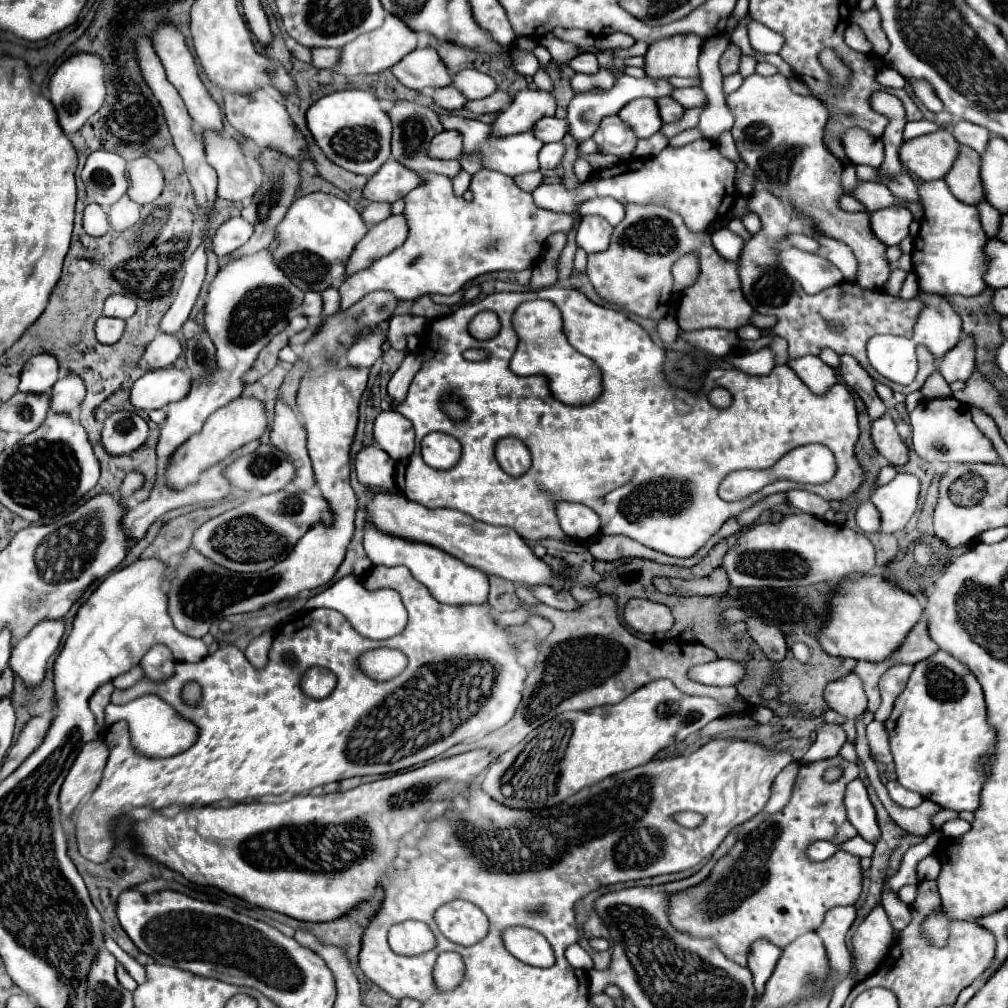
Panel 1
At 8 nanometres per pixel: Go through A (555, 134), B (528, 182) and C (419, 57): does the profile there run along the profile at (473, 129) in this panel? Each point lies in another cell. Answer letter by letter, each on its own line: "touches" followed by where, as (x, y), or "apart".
A: touches (536, 138)
B: touches (526, 173)
C: apart

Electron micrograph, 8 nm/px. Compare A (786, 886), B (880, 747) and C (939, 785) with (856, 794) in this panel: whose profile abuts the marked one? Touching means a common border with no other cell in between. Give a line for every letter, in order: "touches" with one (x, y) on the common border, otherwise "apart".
A: touches (845, 807)
B: apart
C: apart

